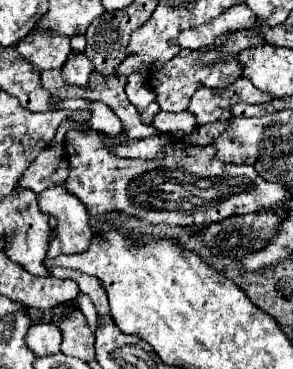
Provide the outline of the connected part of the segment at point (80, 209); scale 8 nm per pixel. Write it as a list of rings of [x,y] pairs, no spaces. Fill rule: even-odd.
[[[56,185],[38,195],[38,205],[44,213],[58,219],[58,231],[54,233],[46,253],[48,259],[54,259],[60,253],[68,255],[88,251],[94,231],[88,223],[88,213],[80,199],[64,191],[64,185]]]

